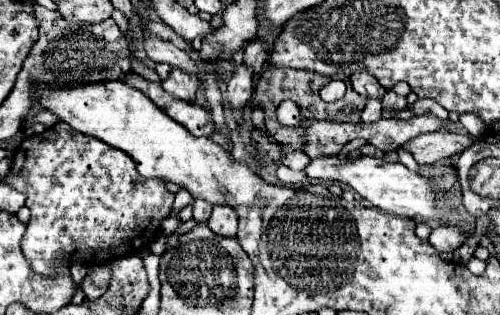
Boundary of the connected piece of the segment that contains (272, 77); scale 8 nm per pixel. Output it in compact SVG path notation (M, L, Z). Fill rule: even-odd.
M269 67L269 69L265 69L265 71L259 75L257 85L255 85L255 95L253 95L253 99L249 101L249 105L251 105L251 107L261 107L261 109L265 111L265 125L267 125L267 131L275 137L277 143L283 143L283 145L287 145L287 147L291 147L291 149L301 149L301 143L303 143L303 141L299 139L297 129L285 129L283 125L277 123L275 111L277 111L277 107L279 107L281 101L287 101L287 99L295 101L295 103L299 105L303 117L313 117L313 119L323 119L323 121L325 121L325 119L327 119L327 121L353 121L353 123L359 123L359 121L361 121L359 115L361 115L361 111L363 111L367 99L361 97L361 95L357 95L351 87L347 87L345 99L341 99L341 101L337 101L337 103L331 103L331 105L329 105L329 103L321 101L319 89L321 89L325 83L329 83L329 81L331 81L331 77L323 77L323 75L313 73L313 71ZM345 107L349 107L353 113L351 113L351 115L339 113L339 111L345 109Z

